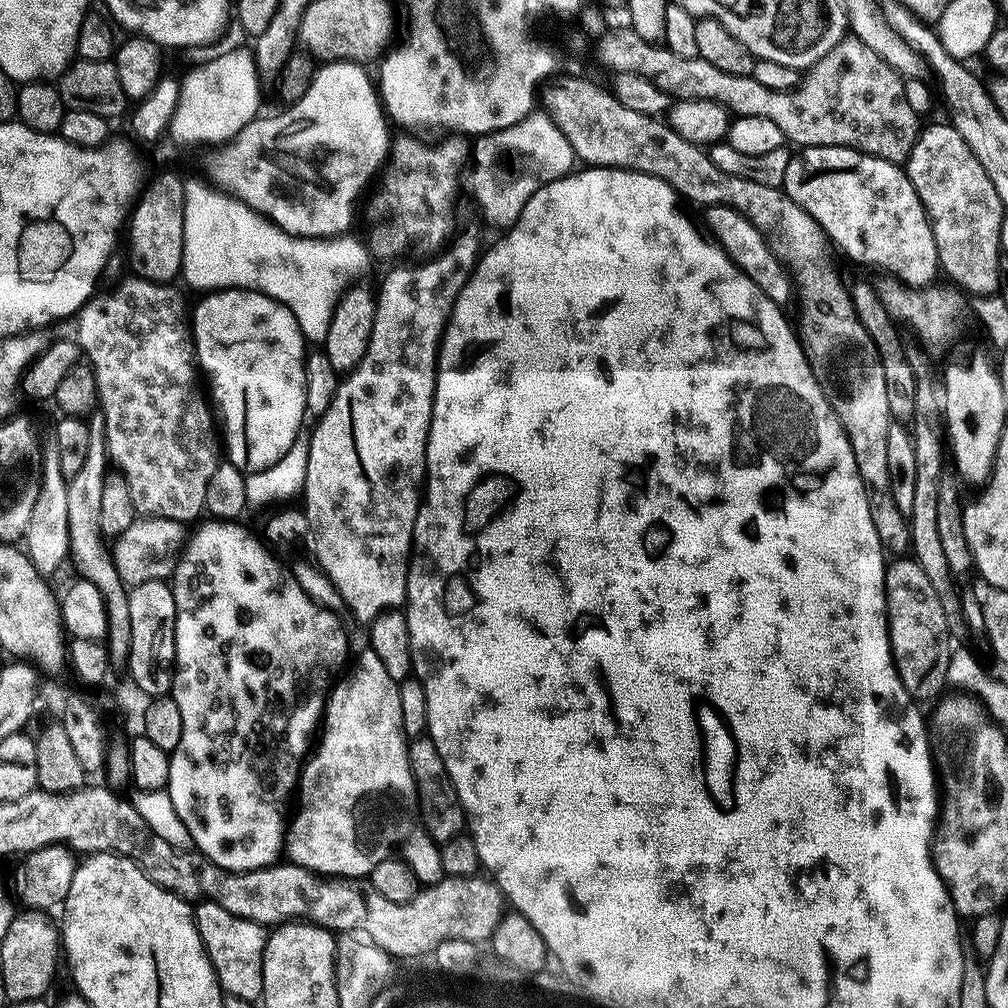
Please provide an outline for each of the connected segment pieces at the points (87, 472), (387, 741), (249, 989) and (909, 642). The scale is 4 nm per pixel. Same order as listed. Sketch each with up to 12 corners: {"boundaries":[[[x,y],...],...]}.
{"boundaries":[[[88,424],[82,470],[67,481],[70,564],[106,604],[113,669],[130,654],[129,585],[100,530],[110,457]],[[369,647],[333,687],[286,856],[445,878],[400,685]],[[213,901],[196,929],[227,995],[264,995],[269,929]],[[915,558],[885,567],[892,661],[917,702],[939,697],[949,609]]]}

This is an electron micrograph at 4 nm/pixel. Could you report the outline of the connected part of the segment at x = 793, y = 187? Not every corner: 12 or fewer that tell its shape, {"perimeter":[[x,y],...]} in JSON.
{"perimeter":[[801,147],[782,189],[860,264],[923,285],[932,223],[901,165]]}

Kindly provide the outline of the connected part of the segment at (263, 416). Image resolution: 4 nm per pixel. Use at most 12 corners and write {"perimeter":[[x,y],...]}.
{"perimeter":[[246,288],[190,312],[227,463],[261,472],[304,424],[306,341]]}

